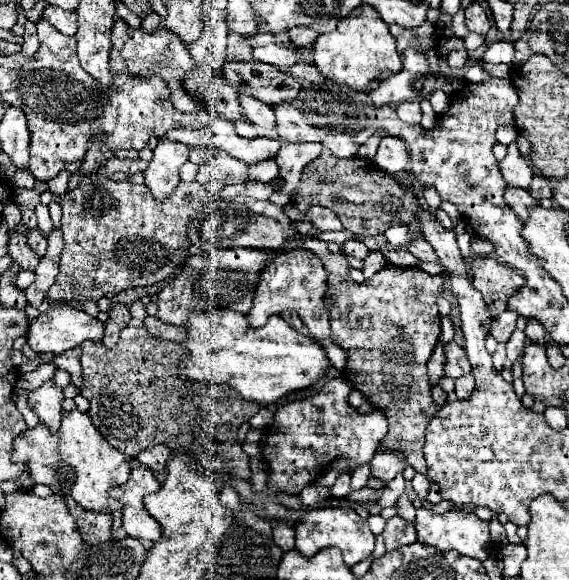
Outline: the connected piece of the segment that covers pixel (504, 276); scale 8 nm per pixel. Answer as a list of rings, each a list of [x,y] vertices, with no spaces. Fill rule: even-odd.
[[[474,257],[470,265],[470,277],[472,285],[478,287],[490,309],[490,315],[494,317],[506,311],[508,299],[526,285],[526,279],[516,269],[498,263],[492,257]]]

